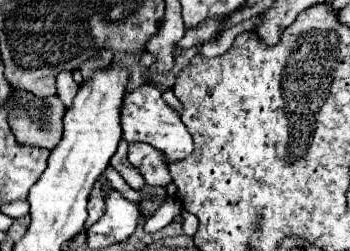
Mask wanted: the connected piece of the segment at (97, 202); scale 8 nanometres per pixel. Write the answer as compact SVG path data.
M97 180L97 184L93 186L93 192L91 192L91 196L89 196L89 204L87 204L89 216L87 216L85 228L93 226L95 220L99 220L99 218L103 216L103 212L105 212L105 198L103 198L103 194L101 194L101 184L103 184L103 180Z

